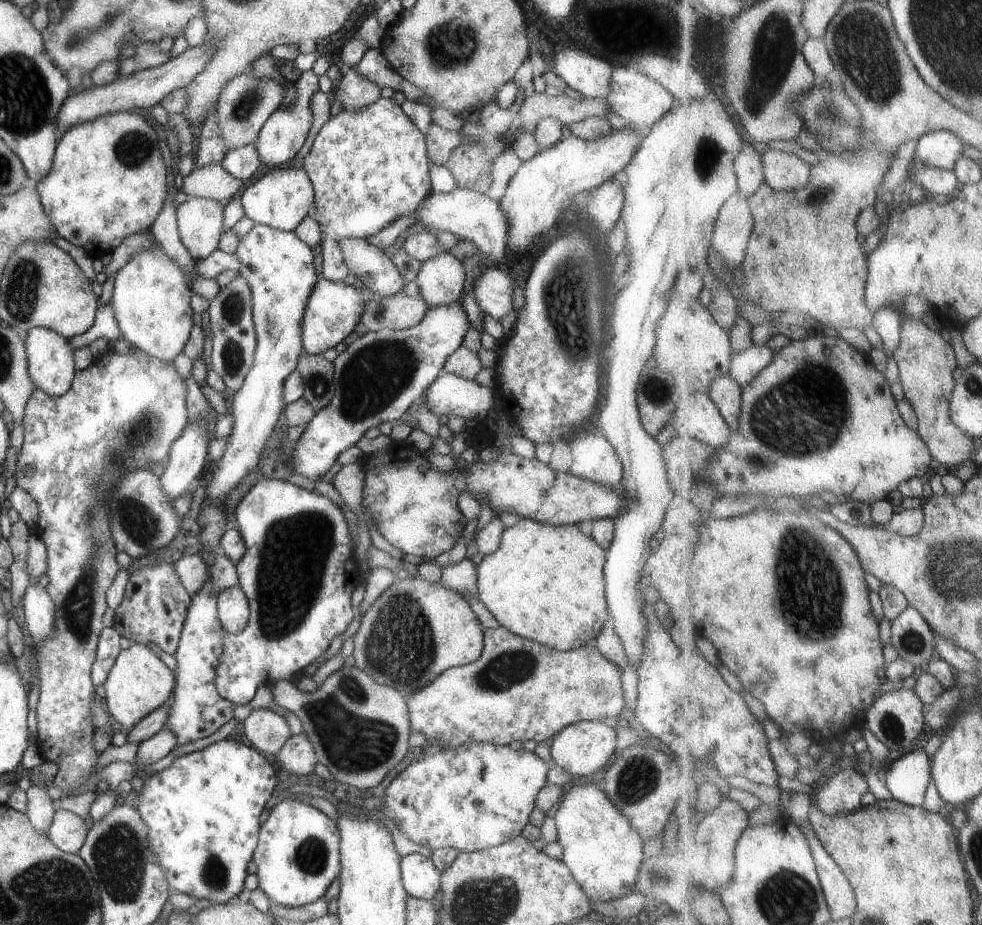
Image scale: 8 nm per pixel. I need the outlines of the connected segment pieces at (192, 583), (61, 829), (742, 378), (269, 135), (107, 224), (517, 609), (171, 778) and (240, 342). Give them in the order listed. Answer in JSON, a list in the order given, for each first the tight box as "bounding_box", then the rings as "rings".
[{"bounding_box":[173,548,209,595],"rings":[[[189,548],[184,549],[184,555],[173,564],[175,574],[179,577],[183,588],[192,595],[209,578],[209,568],[203,558]]]},{"bounding_box":[46,809,86,854],"rings":[[[57,809],[48,824],[46,835],[59,850],[75,854],[83,844],[86,832],[85,822],[78,815]]]},{"bounding_box":[730,345,774,387],"rings":[[[753,345],[749,350],[735,356],[732,360],[730,375],[741,387],[749,386],[757,375],[771,364],[774,353],[766,345]]]},{"bounding_box":[254,71,319,166],"rings":[[[303,71],[294,83],[295,96],[288,104],[288,107],[277,107],[263,123],[254,140],[256,151],[263,163],[269,166],[283,166],[290,162],[301,144],[305,142],[307,131],[311,126],[311,111],[307,103],[310,96],[313,96],[319,89],[317,87],[317,75],[308,71]]]},{"bounding_box":[33,111,169,259],"rings":[[[117,111],[80,122],[61,134],[53,153],[51,168],[43,180],[33,186],[58,236],[83,248],[95,259],[111,253],[125,236],[151,226],[163,206],[169,187],[168,179],[168,156],[153,126],[135,112]]]},{"bounding_box":[475,518,609,651],"rings":[[[520,518],[513,526],[503,529],[498,549],[485,555],[475,566],[476,598],[501,627],[521,638],[558,651],[591,644],[601,628],[609,623],[602,575],[605,557],[605,551],[579,532],[577,525],[551,526]]]},{"bounding_box":[135,738,277,904],"rings":[[[225,738],[201,750],[177,757],[161,772],[153,773],[143,783],[141,793],[135,798],[135,807],[147,827],[151,852],[163,868],[167,884],[179,893],[197,898],[207,898],[213,904],[227,903],[242,890],[247,876],[247,862],[257,844],[263,805],[277,785],[275,765],[247,743]]]},{"bounding_box":[206,273,256,392],"rings":[[[237,273],[231,282],[219,287],[218,292],[211,297],[206,311],[212,344],[209,366],[221,378],[224,386],[229,388],[231,392],[235,392],[242,385],[243,379],[252,365],[256,347],[251,295],[247,281]]]}]

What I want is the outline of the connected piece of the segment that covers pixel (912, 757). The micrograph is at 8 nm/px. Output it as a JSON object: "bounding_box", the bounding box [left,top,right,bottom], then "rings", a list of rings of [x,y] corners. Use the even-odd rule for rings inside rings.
{"bounding_box":[885,749,933,808],"rings":[[[924,749],[904,754],[885,766],[885,786],[892,798],[921,808],[932,780],[933,760]]]}

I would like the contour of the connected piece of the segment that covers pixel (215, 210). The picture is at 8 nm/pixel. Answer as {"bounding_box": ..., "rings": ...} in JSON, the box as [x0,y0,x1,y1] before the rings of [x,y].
{"bounding_box":[177,197,223,261],"rings":[[[191,197],[177,207],[179,240],[194,261],[207,258],[218,248],[223,205],[207,197]]]}

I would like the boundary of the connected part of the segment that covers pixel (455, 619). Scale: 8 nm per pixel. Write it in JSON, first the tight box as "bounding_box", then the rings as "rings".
{"bounding_box":[351,576,483,696],"rings":[[[419,576],[395,578],[360,618],[353,637],[351,663],[364,670],[377,684],[394,688],[407,696],[430,683],[445,669],[477,660],[482,651],[483,630],[468,603],[458,592],[446,589],[440,583],[429,583]]]}

